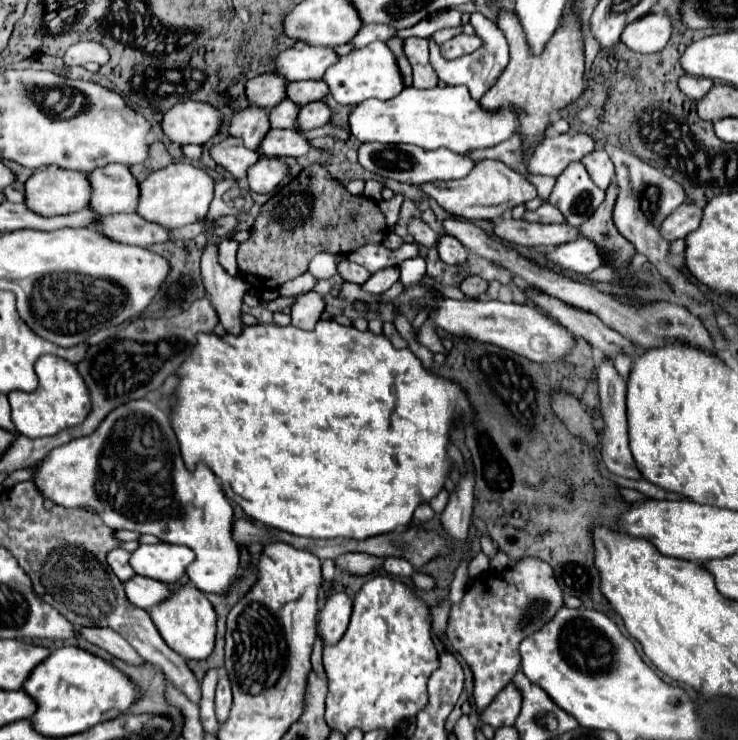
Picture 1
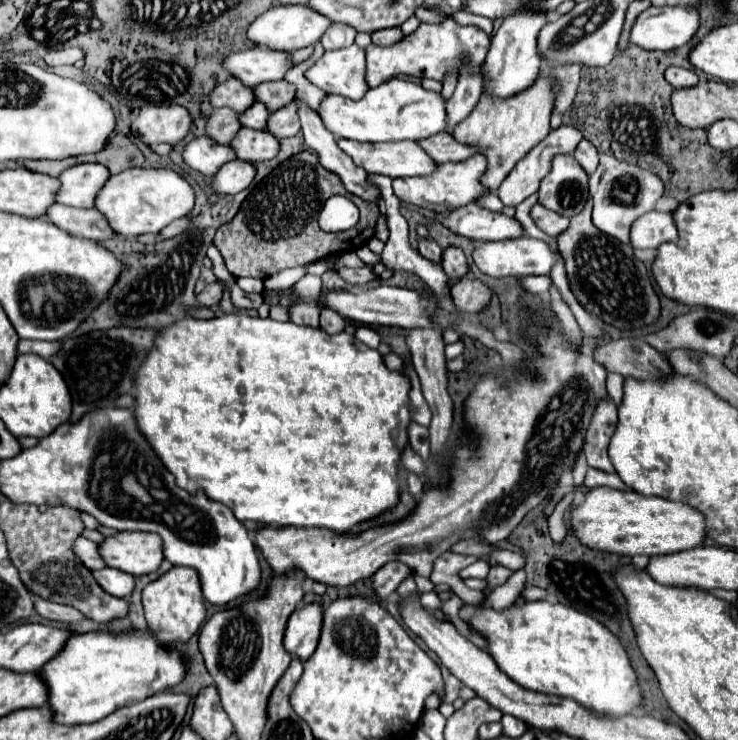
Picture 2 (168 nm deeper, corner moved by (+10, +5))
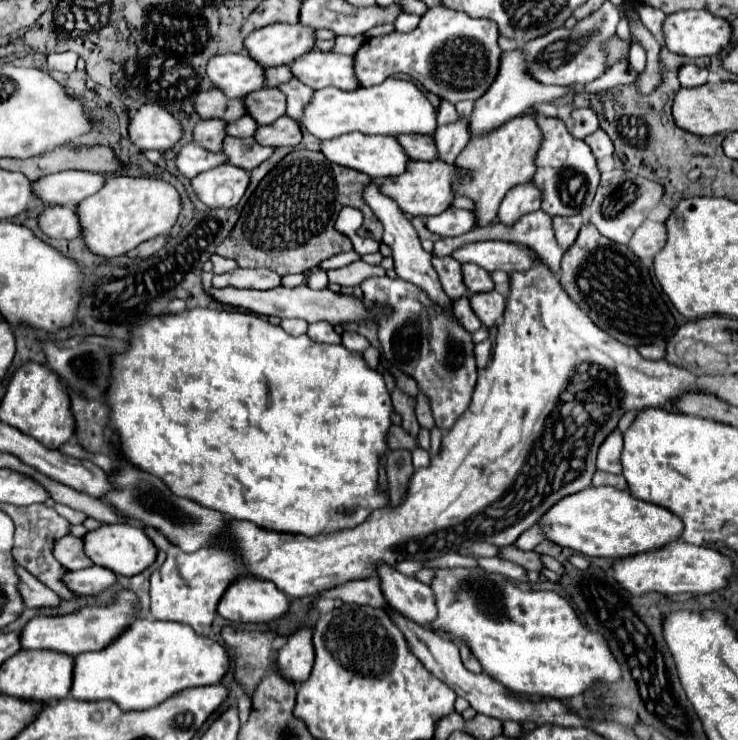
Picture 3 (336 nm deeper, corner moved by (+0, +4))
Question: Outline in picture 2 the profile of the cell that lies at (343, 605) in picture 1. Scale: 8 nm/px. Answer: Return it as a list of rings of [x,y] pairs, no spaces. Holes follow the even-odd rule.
[[[310,603],[310,605],[304,605],[302,609],[296,609],[288,619],[288,627],[284,633],[284,649],[292,657],[306,661],[318,645],[320,627],[322,627],[320,603]]]

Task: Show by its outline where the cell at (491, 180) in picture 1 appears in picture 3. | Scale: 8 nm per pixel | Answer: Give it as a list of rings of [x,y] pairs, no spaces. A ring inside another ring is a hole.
[[[432,160],[432,162],[412,162],[412,166],[408,166],[408,174],[402,174],[400,178],[384,178],[380,180],[380,188],[384,190],[384,194],[388,194],[392,200],[398,202],[400,210],[404,210],[406,214],[412,216],[434,216],[440,214],[444,210],[448,210],[456,198],[452,184],[456,180],[468,180],[470,174],[466,170],[462,170],[456,164],[448,164],[442,160]]]

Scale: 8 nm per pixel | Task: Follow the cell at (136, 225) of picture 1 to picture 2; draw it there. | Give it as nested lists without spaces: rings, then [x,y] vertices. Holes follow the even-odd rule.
[[[54,203],[50,205],[50,211],[46,211],[46,217],[54,225],[62,227],[62,231],[82,239],[106,241],[114,237],[112,229],[106,225],[106,219],[96,209],[76,209],[76,207]]]

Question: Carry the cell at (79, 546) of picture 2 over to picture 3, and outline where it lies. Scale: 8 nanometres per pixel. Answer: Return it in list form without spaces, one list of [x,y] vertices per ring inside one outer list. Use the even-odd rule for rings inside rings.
[[[68,534],[60,542],[56,542],[54,550],[56,558],[60,564],[64,564],[68,570],[80,570],[80,568],[90,568],[92,560],[84,552],[84,540],[78,536]]]

